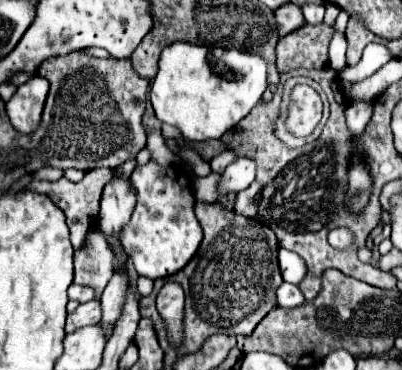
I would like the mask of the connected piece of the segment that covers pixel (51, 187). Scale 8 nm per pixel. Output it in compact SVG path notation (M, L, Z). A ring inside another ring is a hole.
M130 160L130 162L122 164L122 166L116 168L116 170L108 170L108 168L90 170L90 172L84 176L84 180L80 180L80 182L70 182L70 180L66 180L66 178L60 178L60 180L56 180L56 182L32 180L28 188L50 196L52 202L64 210L64 214L66 214L66 218L68 218L68 228L70 228L72 246L74 246L74 248L80 248L80 246L84 246L84 242L86 242L86 232L96 226L96 216L98 216L98 212L100 212L100 196L102 196L102 190L104 190L104 186L106 186L106 182L110 182L110 178L114 176L114 172L118 172L118 174L130 174L130 172L134 170L134 166L136 166L136 162Z

